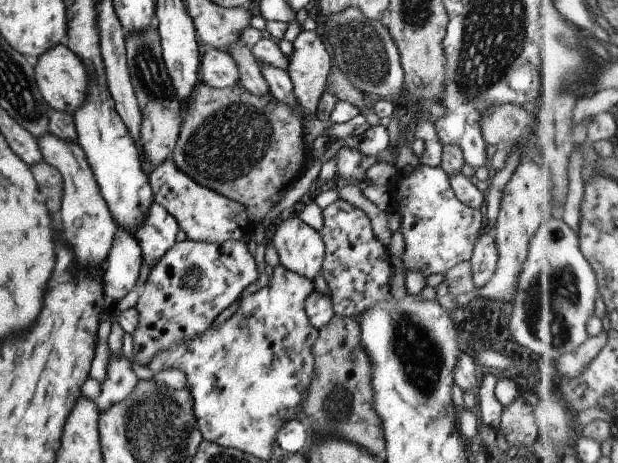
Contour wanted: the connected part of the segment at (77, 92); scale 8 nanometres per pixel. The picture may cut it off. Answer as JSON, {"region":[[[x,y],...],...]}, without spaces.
{"region":[[[62,44],[50,48],[44,55],[38,57],[34,68],[38,89],[46,103],[54,110],[74,115],[87,100],[89,76],[80,57],[68,46]]]}

